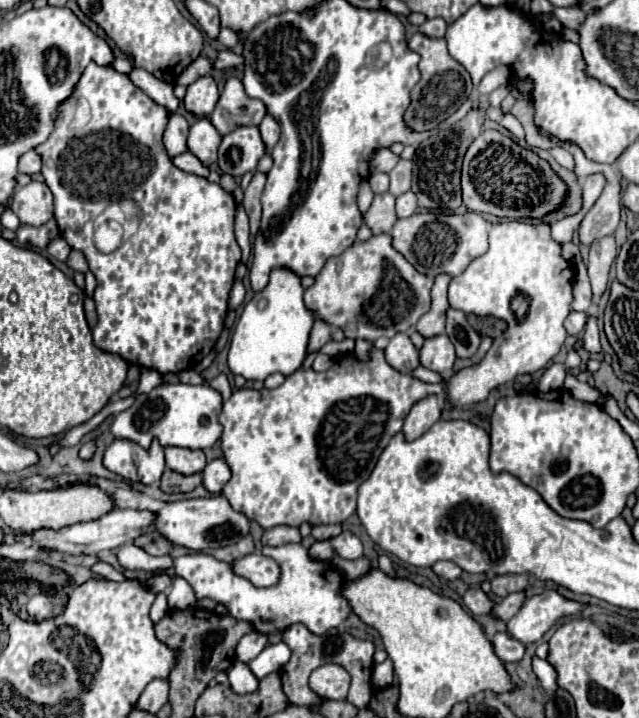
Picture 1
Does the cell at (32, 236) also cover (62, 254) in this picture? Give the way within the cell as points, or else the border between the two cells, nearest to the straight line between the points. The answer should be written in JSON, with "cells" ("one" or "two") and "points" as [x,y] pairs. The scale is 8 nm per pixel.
{"cells":"two","points":[[46,250],[46,247],[49,245],[49,242],[51,240],[54,240],[54,237],[57,237],[59,234]]}

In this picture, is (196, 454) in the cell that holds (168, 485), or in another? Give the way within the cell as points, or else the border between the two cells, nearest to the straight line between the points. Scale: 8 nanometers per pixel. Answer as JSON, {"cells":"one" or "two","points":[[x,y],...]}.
{"cells":"two","points":[[167,468],[171,469],[172,471],[175,471],[176,473],[182,473],[183,476],[190,476],[192,475],[192,473],[201,472]]}

